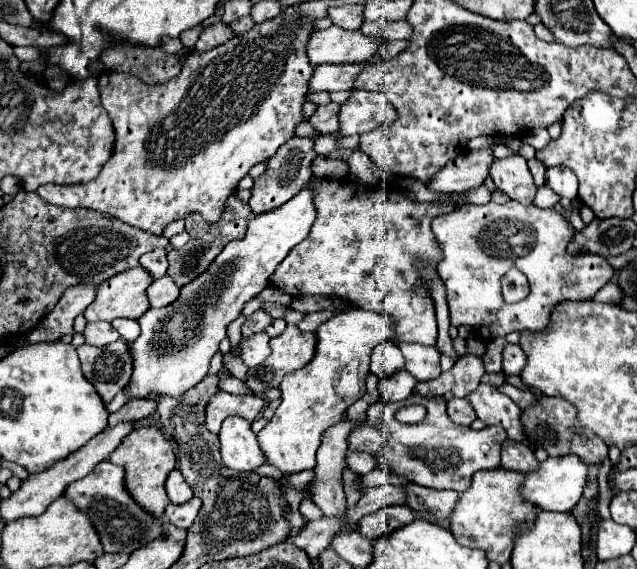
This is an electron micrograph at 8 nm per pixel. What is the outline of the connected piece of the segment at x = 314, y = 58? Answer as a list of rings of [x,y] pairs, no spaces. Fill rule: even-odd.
[[[329,26],[325,30],[315,30],[307,42],[307,58],[311,66],[319,64],[353,64],[373,60],[375,48],[381,40],[367,38],[357,30],[343,30],[339,26]]]

